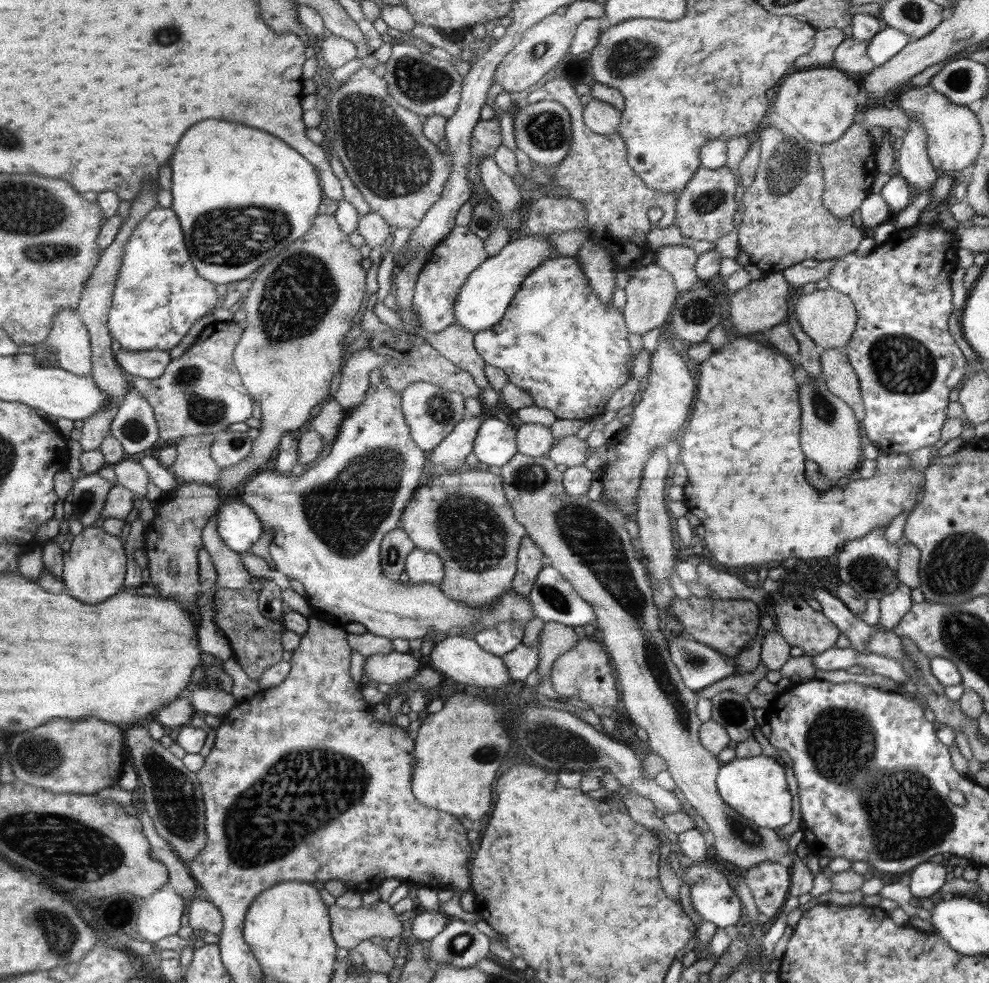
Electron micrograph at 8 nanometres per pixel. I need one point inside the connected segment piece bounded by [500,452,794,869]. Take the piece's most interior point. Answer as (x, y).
(586, 541)

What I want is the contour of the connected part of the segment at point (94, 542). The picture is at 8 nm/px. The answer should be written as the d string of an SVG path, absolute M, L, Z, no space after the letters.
M101 526L84 527L78 536L73 538L72 547L63 554L64 593L96 604L123 590L127 571L125 548L118 537L111 536Z

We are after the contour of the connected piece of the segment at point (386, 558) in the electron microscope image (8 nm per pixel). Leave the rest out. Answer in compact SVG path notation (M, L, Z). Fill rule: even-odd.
M400 526L387 532L380 548L380 566L384 576L390 580L400 580L400 574L405 570L405 560L414 549L413 541Z

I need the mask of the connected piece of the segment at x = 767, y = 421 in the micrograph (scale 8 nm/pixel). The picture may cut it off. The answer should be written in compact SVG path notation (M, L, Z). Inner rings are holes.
M753 337L734 338L728 342L726 346L722 346L720 350L716 350L706 362L700 364L700 378L698 378L698 390L695 390L695 396L692 399L690 410L688 411L688 424L684 426L684 434L682 434L682 464L688 472L686 484L684 484L684 506L698 516L698 520L702 522L702 526L706 528L706 548L712 552L714 560L720 562L724 566L764 566L768 562L780 562L786 558L828 558L834 556L836 552L842 549L844 544L866 537L868 532L876 530L876 528L887 528L890 522L900 516L902 512L912 512L918 506L918 492L924 488L924 471L916 471L912 467L912 457L907 454L881 454L876 459L876 471L870 478L858 478L851 480L844 488L837 484L830 487L830 490L818 494L816 488L810 486L810 482L804 478L804 454L800 448L800 404L798 404L798 392L796 392L796 380L792 378L792 364L780 356L778 352L772 352L770 348L766 348L764 344L760 344ZM758 428L758 444L756 444L756 434L752 438L740 438L740 444L744 442L746 450L738 448L736 442L738 438L732 438L738 430L756 430Z

